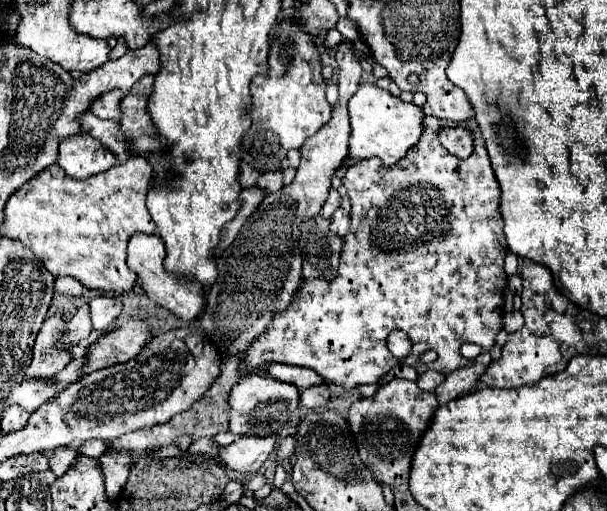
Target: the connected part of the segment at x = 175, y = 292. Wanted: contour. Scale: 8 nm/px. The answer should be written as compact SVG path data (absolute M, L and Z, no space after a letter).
M136 233L130 239L130 243L128 243L128 267L132 267L132 271L136 271L144 293L150 299L154 299L158 305L162 305L164 309L174 313L178 319L196 321L204 311L204 287L190 277L178 277L178 275L172 275L170 271L166 271L164 259L166 259L166 251L164 251L164 241L160 237Z

